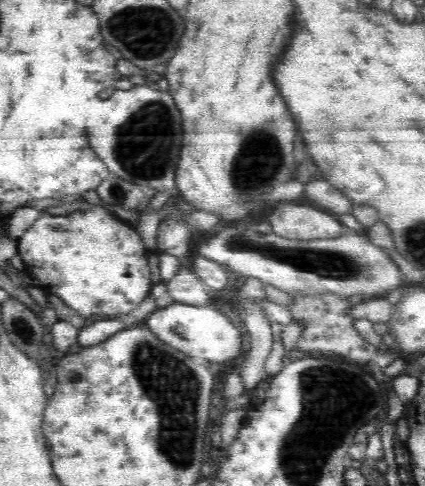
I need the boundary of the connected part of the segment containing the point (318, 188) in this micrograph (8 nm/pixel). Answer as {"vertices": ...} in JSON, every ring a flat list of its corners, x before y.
{"vertices":[[314,181,304,187,304,198,332,213,348,213,356,203,330,181]]}

